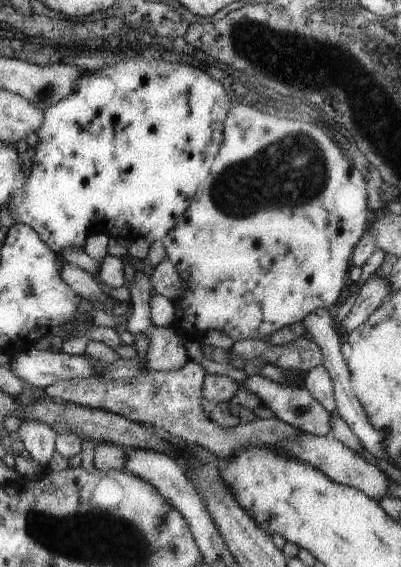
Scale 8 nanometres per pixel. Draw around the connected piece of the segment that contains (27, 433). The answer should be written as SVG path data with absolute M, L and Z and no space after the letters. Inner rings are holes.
M23 420L16 432L27 454L33 460L37 460L41 466L47 468L51 455L55 450L55 440L59 431L43 424L43 422Z

